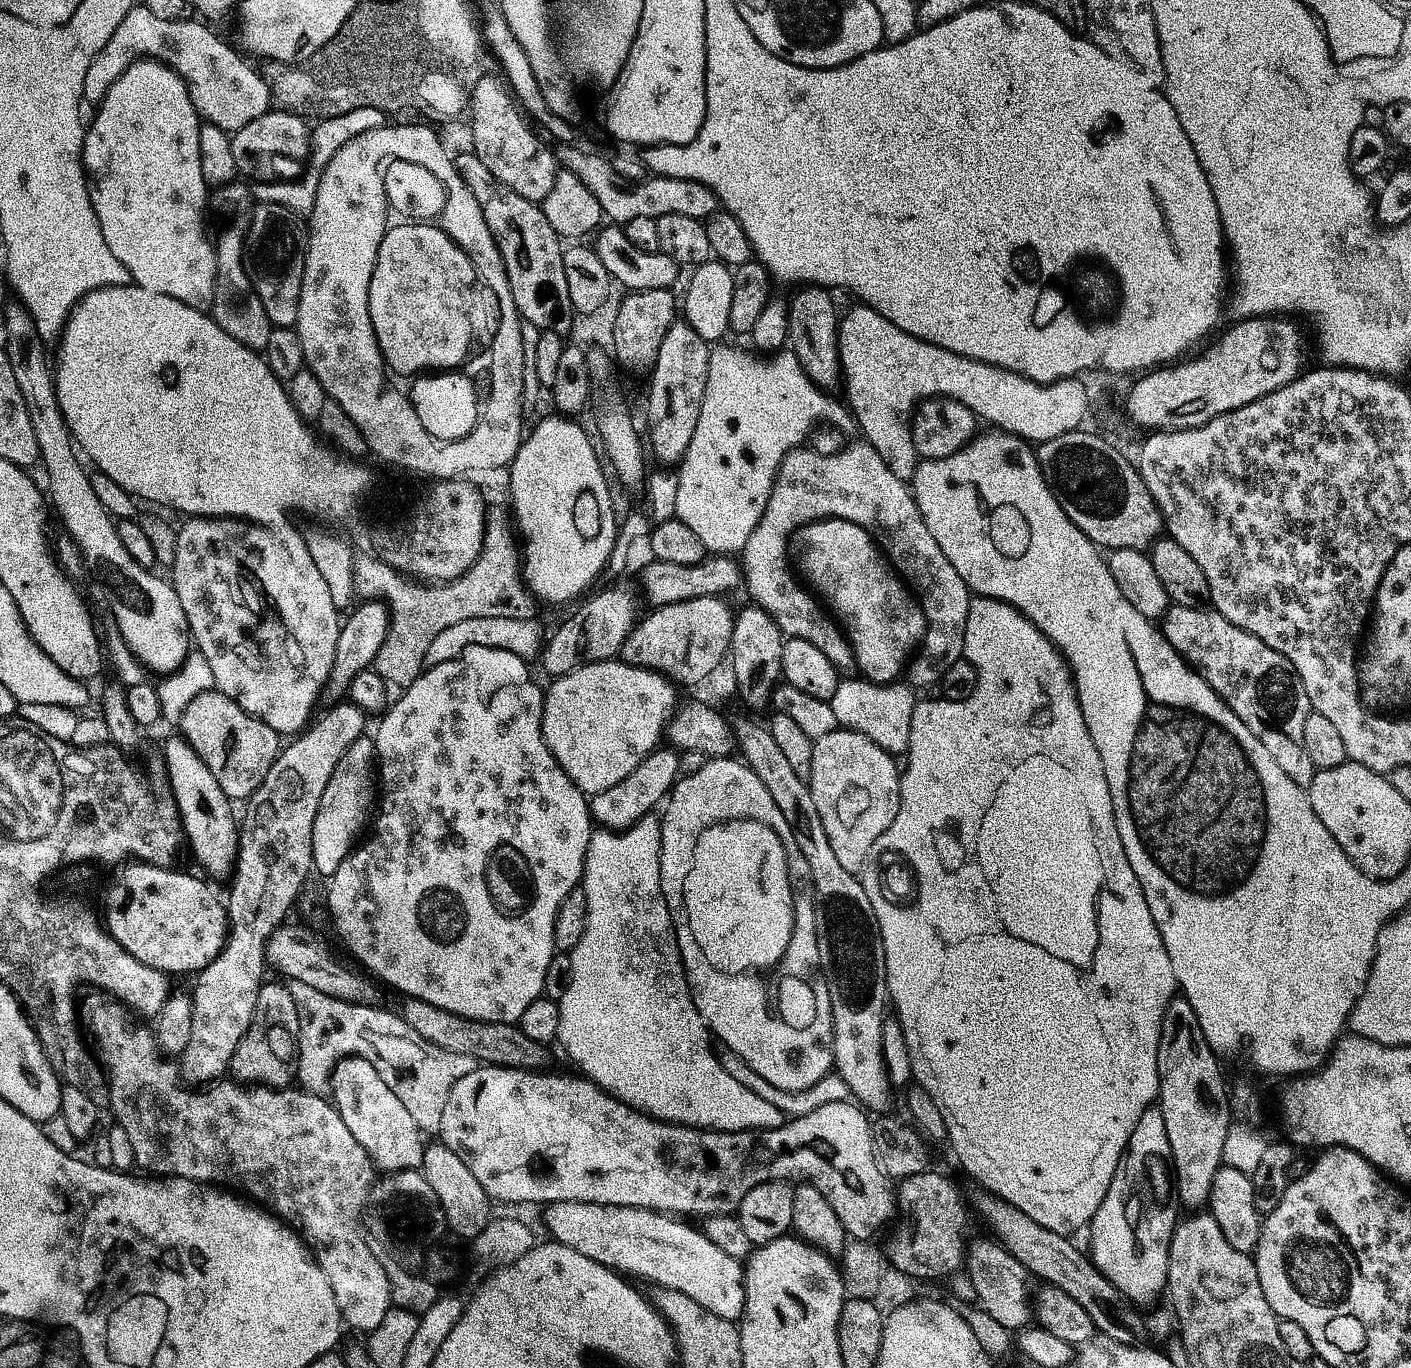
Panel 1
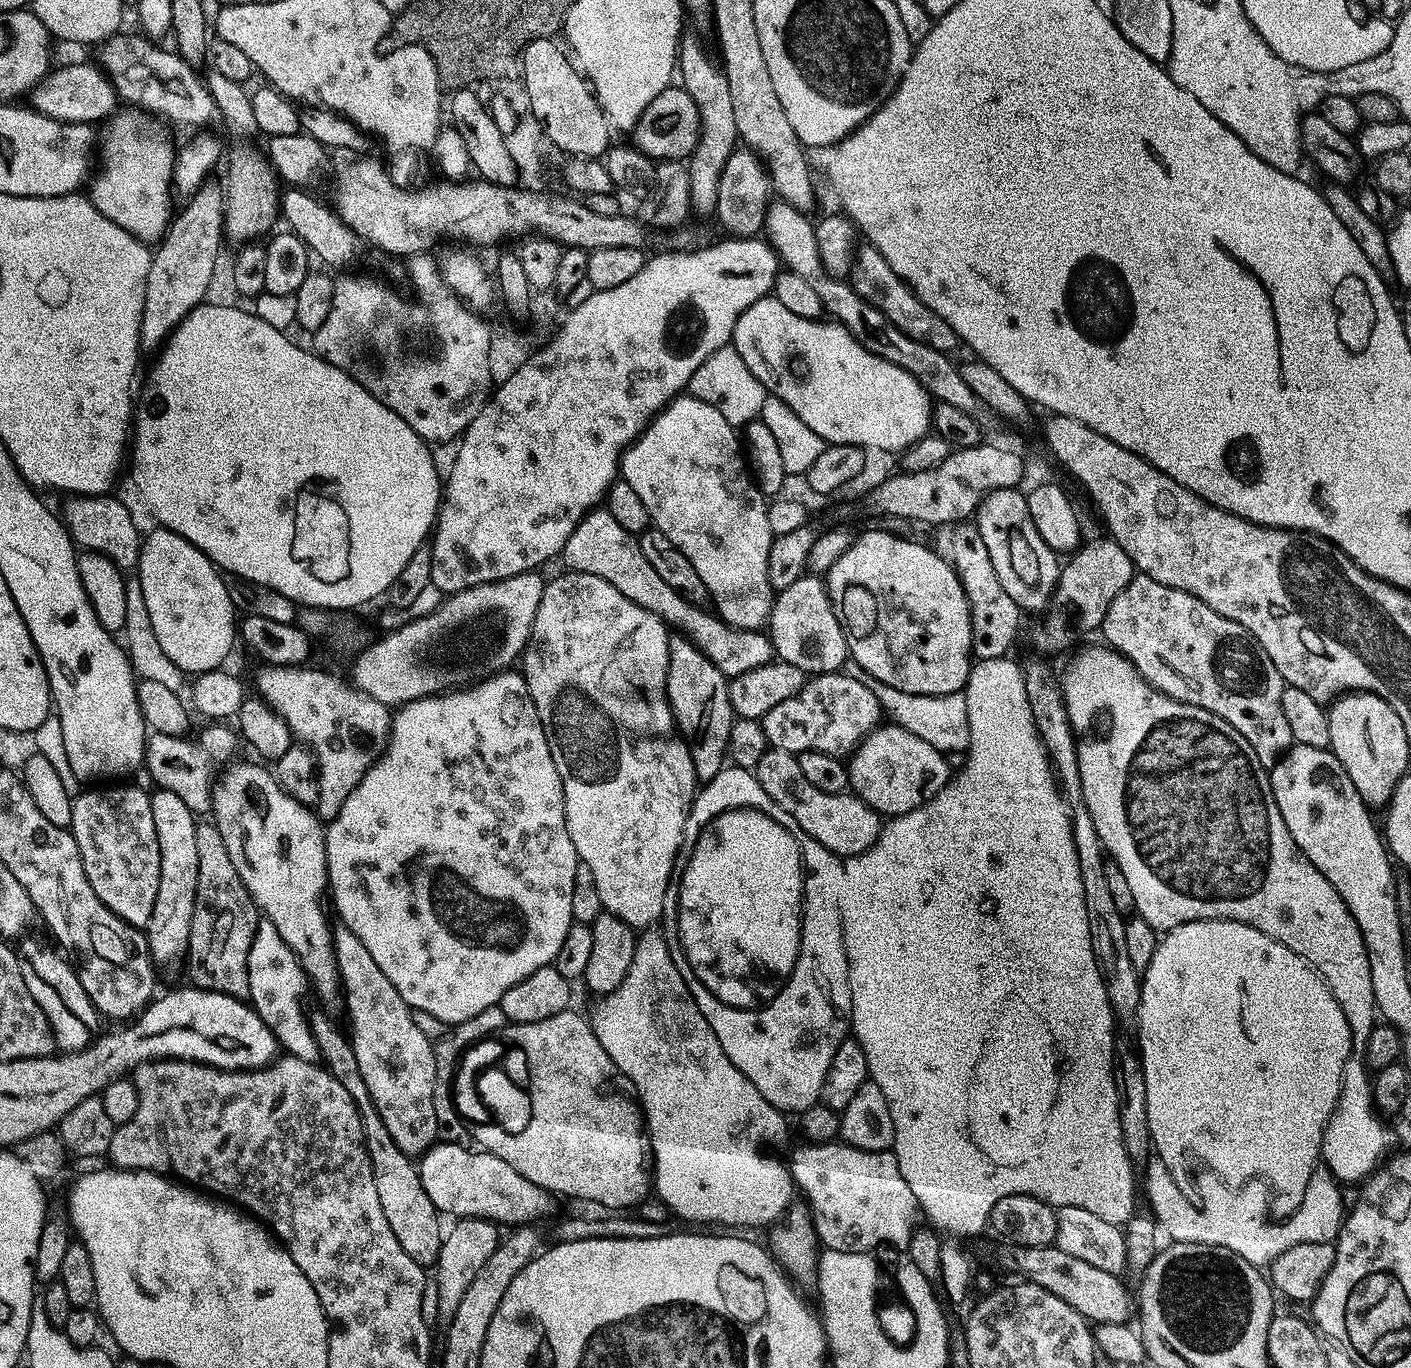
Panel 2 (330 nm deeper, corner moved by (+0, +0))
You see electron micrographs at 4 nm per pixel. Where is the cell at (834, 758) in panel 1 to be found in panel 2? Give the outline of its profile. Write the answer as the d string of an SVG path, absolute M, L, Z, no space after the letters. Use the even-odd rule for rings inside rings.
M880 726L869 733L850 756L850 788L884 818L905 816L929 804L952 779L949 757L934 750L905 728Z

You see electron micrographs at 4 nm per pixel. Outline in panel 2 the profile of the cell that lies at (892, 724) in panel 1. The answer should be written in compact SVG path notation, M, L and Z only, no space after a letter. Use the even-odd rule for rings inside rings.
M862 674L859 677L862 685L874 694L883 708L883 715L897 728L905 728L914 738L922 738L922 742L934 746L934 750L945 754L952 752L967 753L970 744L970 710L966 706L964 692L946 694L945 696L919 696L906 694L902 690L894 690L878 678Z

